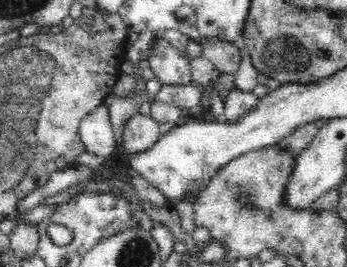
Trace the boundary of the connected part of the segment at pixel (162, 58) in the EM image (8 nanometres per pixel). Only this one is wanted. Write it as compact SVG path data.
M162 34L156 36L150 54L150 68L161 84L186 86L192 81L188 56L180 55L178 50L166 41Z

